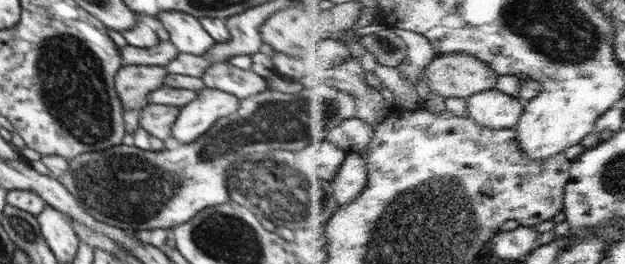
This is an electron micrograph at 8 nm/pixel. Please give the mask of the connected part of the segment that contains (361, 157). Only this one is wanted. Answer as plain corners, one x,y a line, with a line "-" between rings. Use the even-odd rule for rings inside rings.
352,153
347,156
338,177
333,182
340,206
352,203
369,183
368,161
365,153

